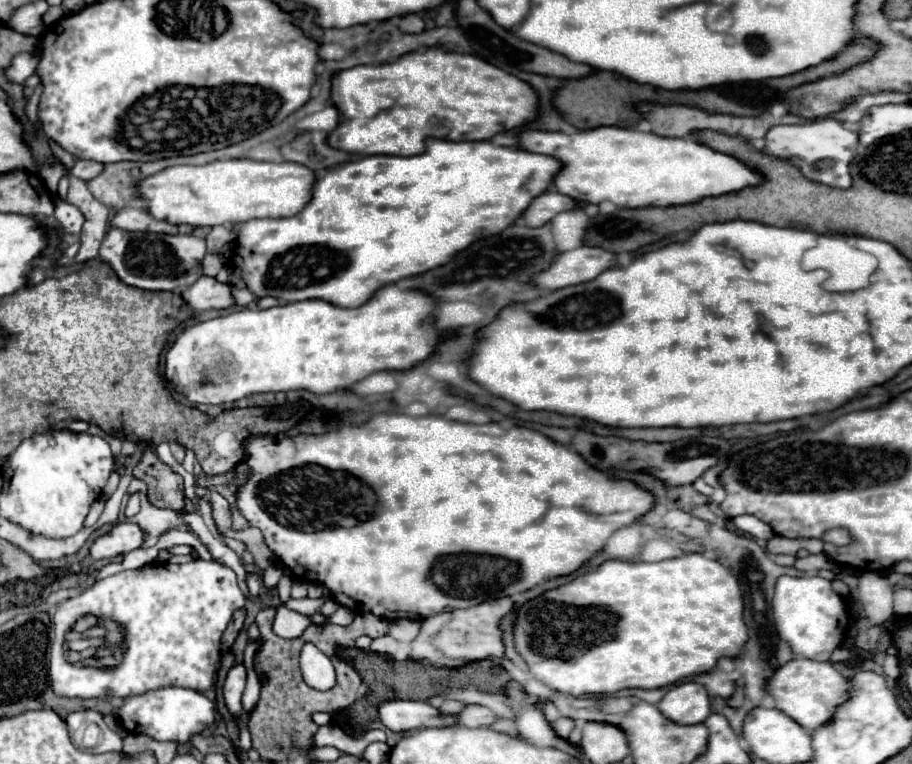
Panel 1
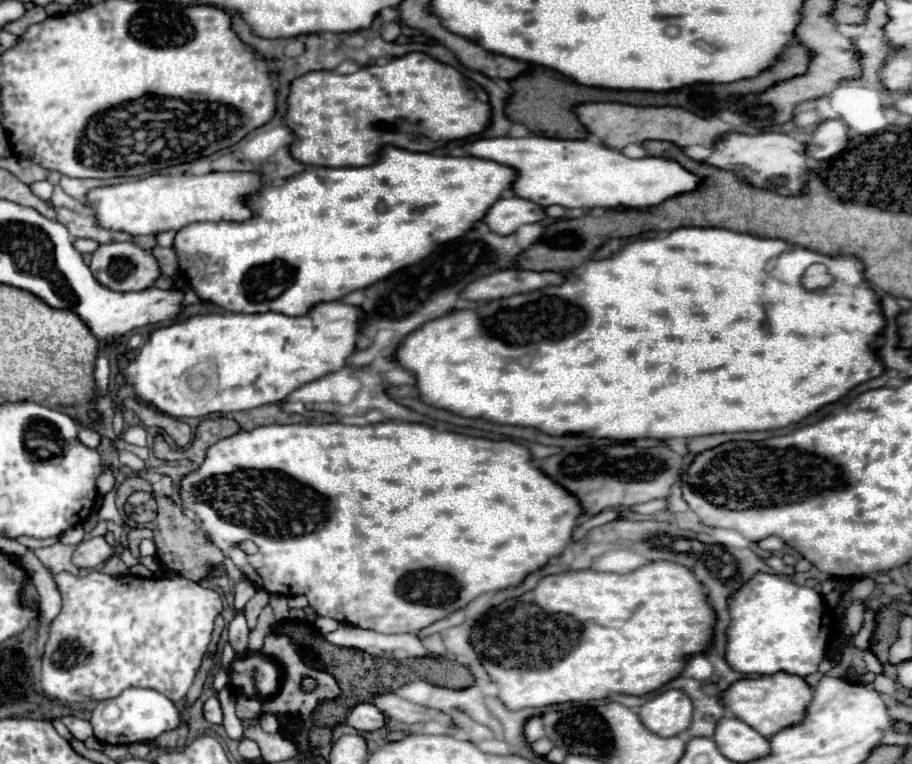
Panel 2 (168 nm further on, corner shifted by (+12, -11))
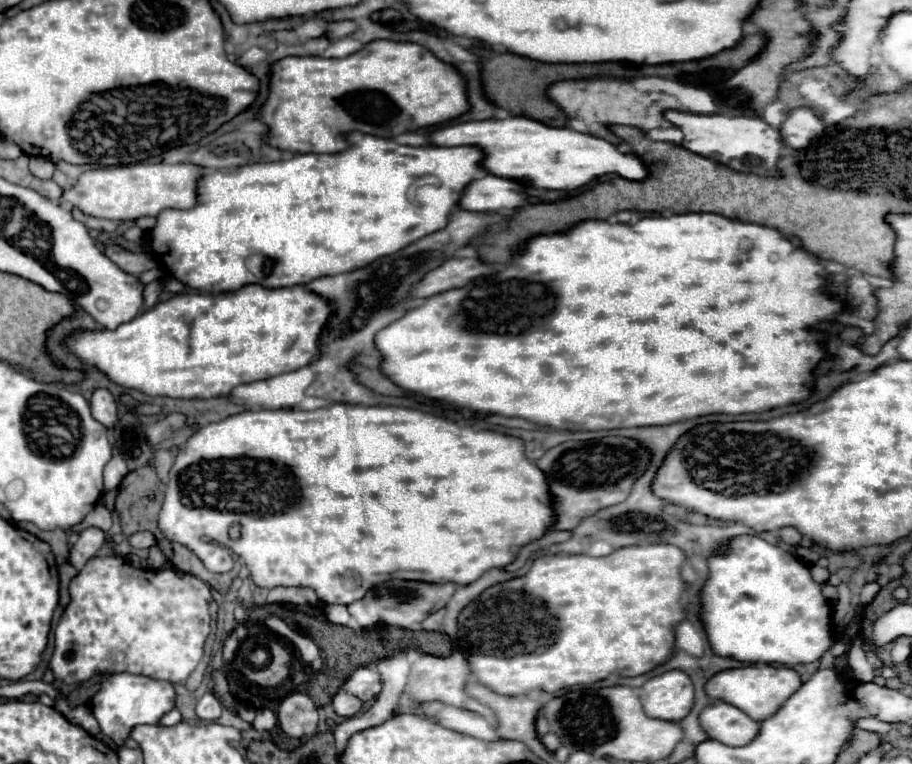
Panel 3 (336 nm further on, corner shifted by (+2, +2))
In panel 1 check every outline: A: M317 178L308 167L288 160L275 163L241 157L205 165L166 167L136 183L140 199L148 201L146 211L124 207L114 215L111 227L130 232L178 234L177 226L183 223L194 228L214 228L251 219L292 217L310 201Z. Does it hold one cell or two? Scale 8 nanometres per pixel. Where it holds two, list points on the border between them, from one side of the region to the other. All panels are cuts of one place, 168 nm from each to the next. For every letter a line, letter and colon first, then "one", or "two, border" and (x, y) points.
A: two, border (145, 211), (158, 220), (166, 220), (177, 225)

